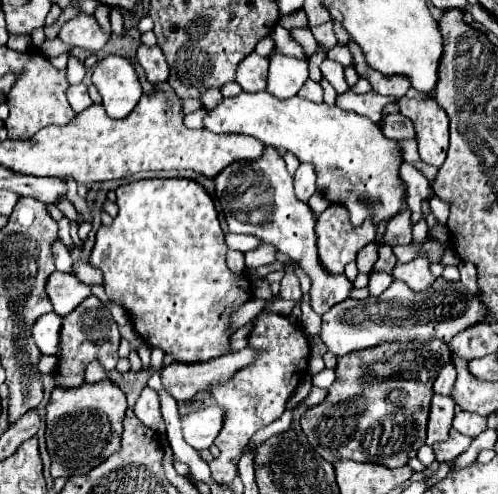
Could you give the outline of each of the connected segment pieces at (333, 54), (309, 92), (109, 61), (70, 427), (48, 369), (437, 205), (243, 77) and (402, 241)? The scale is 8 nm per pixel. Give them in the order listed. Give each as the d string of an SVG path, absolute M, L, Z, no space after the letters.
M335 45L335 49L331 49L331 51L327 53L327 57L333 59L333 61L339 61L343 67L351 67L351 65L353 65L353 55L349 53L347 47Z
M307 79L307 83L299 89L299 95L309 99L309 101L315 101L315 103L323 103L323 89L319 83Z
M109 55L95 65L93 85L103 99L107 115L113 119L125 119L143 95L131 61L117 55Z
M109 379L97 383L83 383L75 389L55 387L47 405L47 449L51 455L53 477L85 475L111 453L121 447L121 423L125 419L125 393Z
M42 355L37 365L39 371L46 375L53 375L56 372L58 358L56 356Z
M433 197L433 199L431 199L431 211L433 211L433 215L435 215L441 223L445 223L447 217L449 217L449 203L443 201L443 199L439 199L439 197Z
M251 53L247 55L247 59L243 59L243 63L239 63L235 81L241 85L243 91L265 91L267 67L269 67L267 57Z
M403 211L395 215L385 233L385 243L395 247L395 245L411 245L411 211Z

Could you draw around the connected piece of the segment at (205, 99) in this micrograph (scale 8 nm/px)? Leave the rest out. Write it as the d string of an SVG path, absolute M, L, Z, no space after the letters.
M210 88L207 89L203 95L201 96L200 100L202 101L203 105L207 109L215 108L215 105L223 98L220 89L218 88Z

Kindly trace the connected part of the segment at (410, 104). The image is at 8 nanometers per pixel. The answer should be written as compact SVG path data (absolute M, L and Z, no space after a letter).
M433 97L427 99L399 99L401 115L409 117L413 121L417 143L419 143L419 155L423 161L435 161L435 167L441 167L441 163L447 157L449 149L449 117L447 113L437 105Z

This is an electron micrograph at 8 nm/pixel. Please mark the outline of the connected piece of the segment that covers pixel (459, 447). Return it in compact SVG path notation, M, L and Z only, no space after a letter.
M451 429L449 439L447 439L445 443L435 443L435 445L433 445L433 449L435 449L435 459L437 459L437 461L447 461L447 463L451 463L453 459L457 459L457 457L469 447L469 443L471 443L469 437L465 437L465 435L461 435L459 431Z

